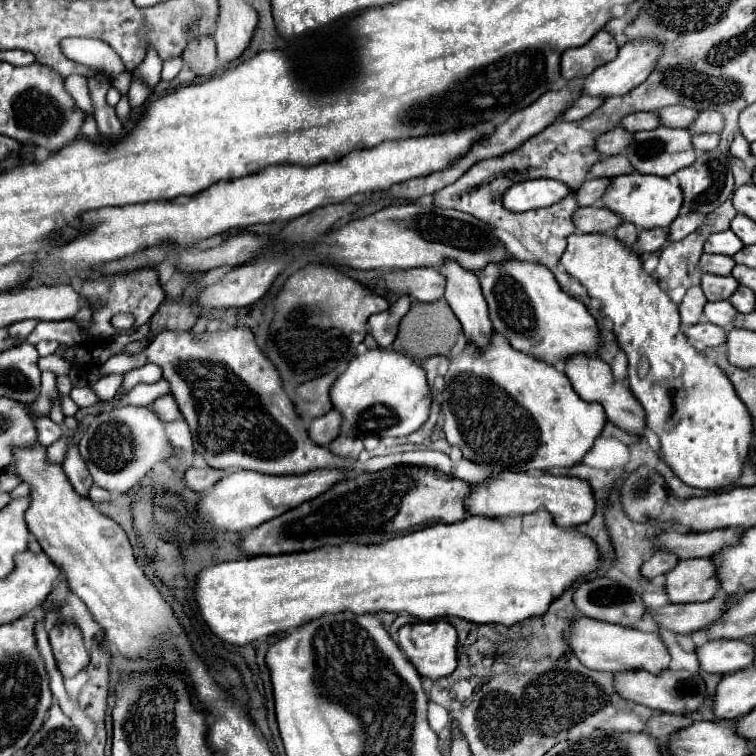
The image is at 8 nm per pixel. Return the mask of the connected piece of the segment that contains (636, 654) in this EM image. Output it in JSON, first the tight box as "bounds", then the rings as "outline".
{"bounds":[566,617,670,673],"outline":[[[588,617],[574,619],[566,631],[566,641],[572,653],[582,665],[596,671],[636,671],[644,669],[650,673],[664,671],[670,665],[670,653],[658,633],[644,633],[632,627],[620,627],[606,621],[596,621]]]}

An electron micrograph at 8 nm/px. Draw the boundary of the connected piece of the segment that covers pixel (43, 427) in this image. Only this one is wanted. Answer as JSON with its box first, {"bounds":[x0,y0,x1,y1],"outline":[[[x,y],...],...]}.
{"bounds":[34,417,62,447],"outline":[[[38,417],[38,419],[34,419],[34,425],[36,425],[36,431],[38,431],[38,443],[44,445],[44,447],[52,445],[62,435],[60,427],[50,417]]]}

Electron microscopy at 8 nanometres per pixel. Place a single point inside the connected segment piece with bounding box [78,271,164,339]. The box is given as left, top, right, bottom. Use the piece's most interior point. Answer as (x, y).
(141, 295)

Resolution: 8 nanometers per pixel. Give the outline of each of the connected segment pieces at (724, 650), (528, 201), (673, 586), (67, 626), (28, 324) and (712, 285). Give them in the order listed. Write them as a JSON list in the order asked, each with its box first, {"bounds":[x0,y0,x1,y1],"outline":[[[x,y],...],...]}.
[{"bounds":[694,639,754,675],"outline":[[[730,639],[708,641],[696,647],[694,653],[698,655],[698,663],[702,671],[718,673],[718,675],[728,675],[732,671],[746,669],[754,661],[752,645],[744,641],[730,641]]]},{"bounds":[502,179,568,213],"outline":[[[534,179],[534,181],[522,181],[512,185],[502,195],[502,205],[508,211],[522,213],[530,209],[550,207],[558,203],[562,197],[568,195],[568,187],[562,181],[556,179]]]},{"bounds":[666,559,720,601],"outline":[[[686,559],[666,573],[668,599],[698,599],[710,601],[720,589],[714,577],[714,565],[708,559]]]},{"bounds":[50,623,90,679],"outline":[[[56,623],[50,629],[50,643],[54,649],[54,657],[58,669],[62,671],[64,679],[74,677],[90,663],[90,655],[84,647],[82,631],[74,623]]]},{"bounds":[8,319,38,343],"outline":[[[26,319],[26,321],[22,321],[22,323],[14,323],[14,325],[8,327],[8,335],[10,335],[12,339],[16,339],[18,343],[22,343],[22,341],[32,333],[32,329],[36,327],[36,323],[38,323],[38,321],[34,321],[34,319]]]},{"bounds":[700,273,738,301],"outline":[[[704,273],[700,287],[702,287],[708,301],[720,301],[720,299],[728,299],[736,291],[738,281],[732,275],[720,277],[720,275]]]}]

